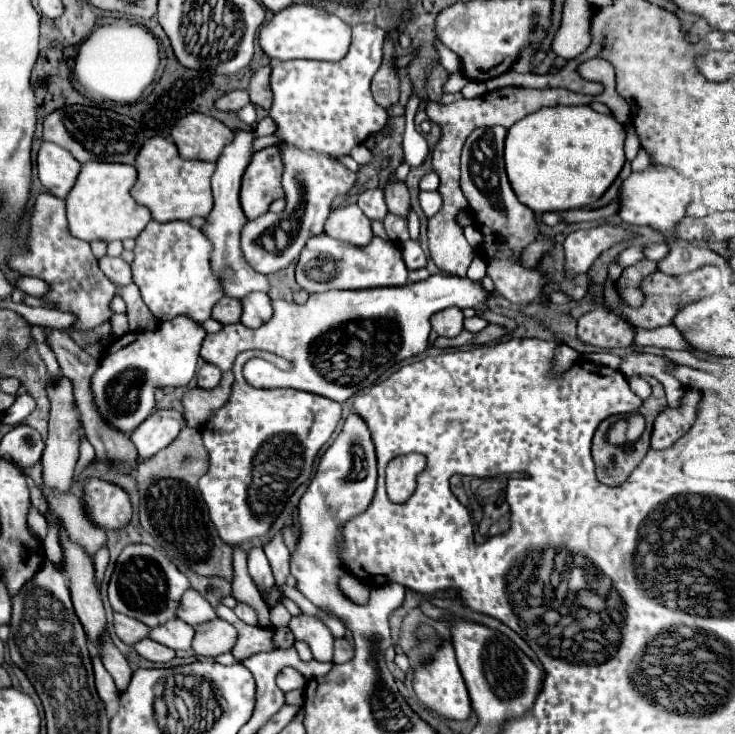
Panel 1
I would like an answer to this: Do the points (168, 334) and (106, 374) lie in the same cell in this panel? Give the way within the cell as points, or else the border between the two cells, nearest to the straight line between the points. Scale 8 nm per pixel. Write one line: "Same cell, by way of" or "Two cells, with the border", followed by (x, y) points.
Same cell, by way of (155, 363), (120, 364)

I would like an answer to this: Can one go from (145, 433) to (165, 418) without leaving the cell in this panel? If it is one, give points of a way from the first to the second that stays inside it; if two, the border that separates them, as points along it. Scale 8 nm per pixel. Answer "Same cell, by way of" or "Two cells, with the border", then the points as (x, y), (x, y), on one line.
Same cell, by way of (158, 425)

